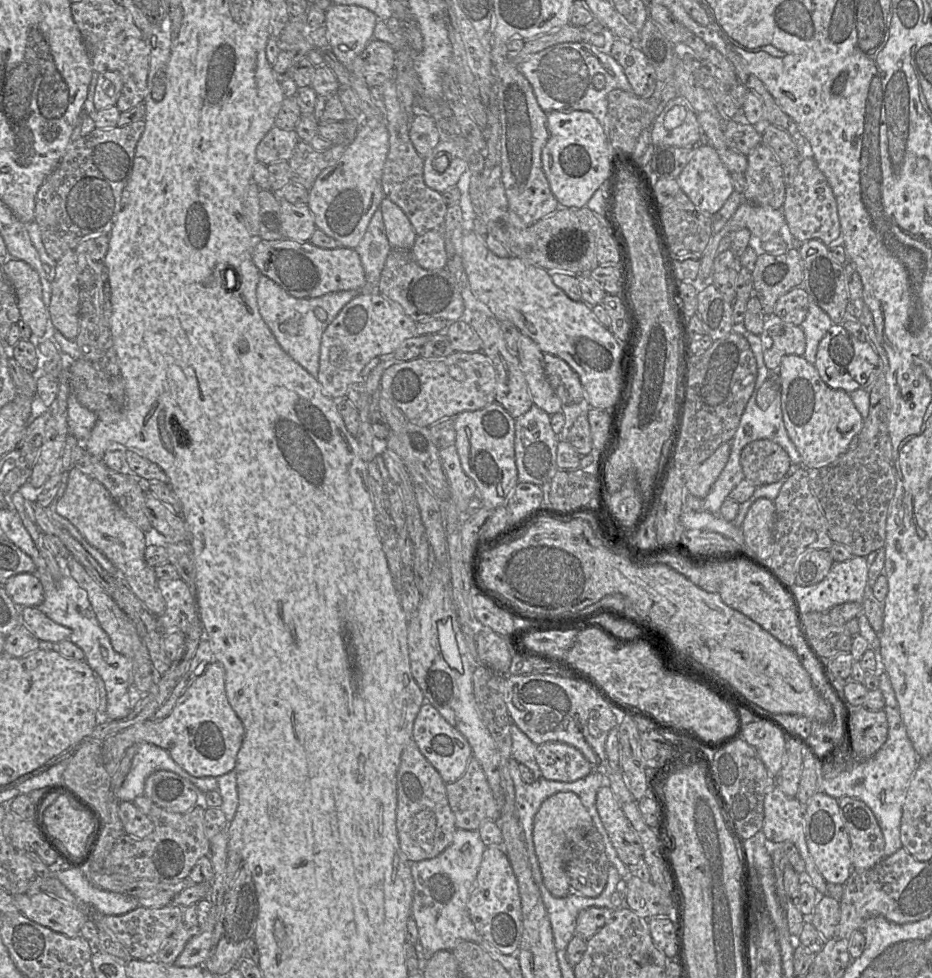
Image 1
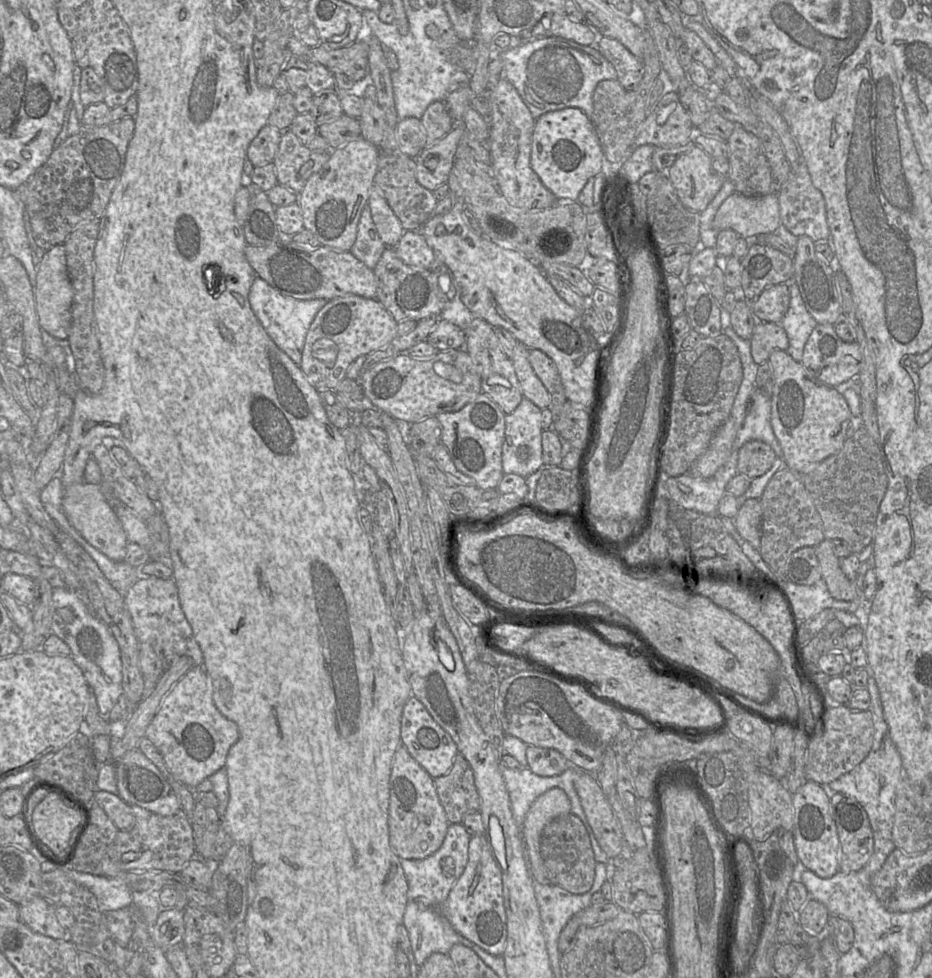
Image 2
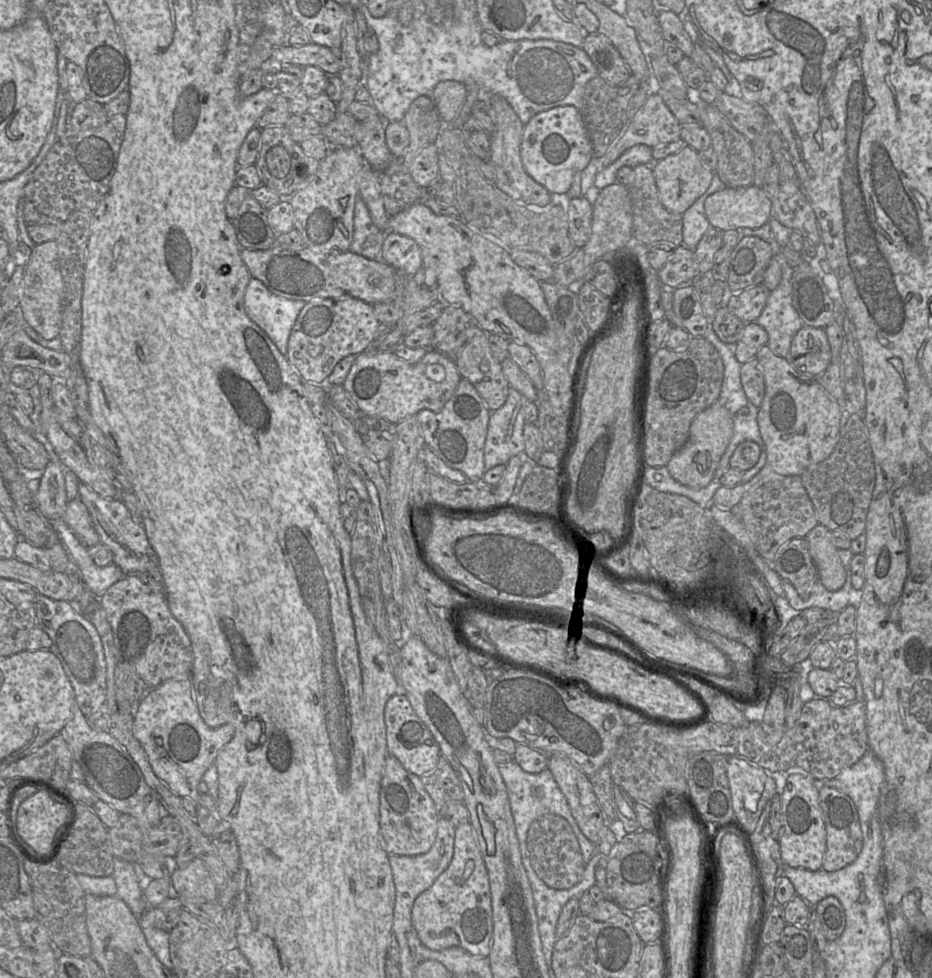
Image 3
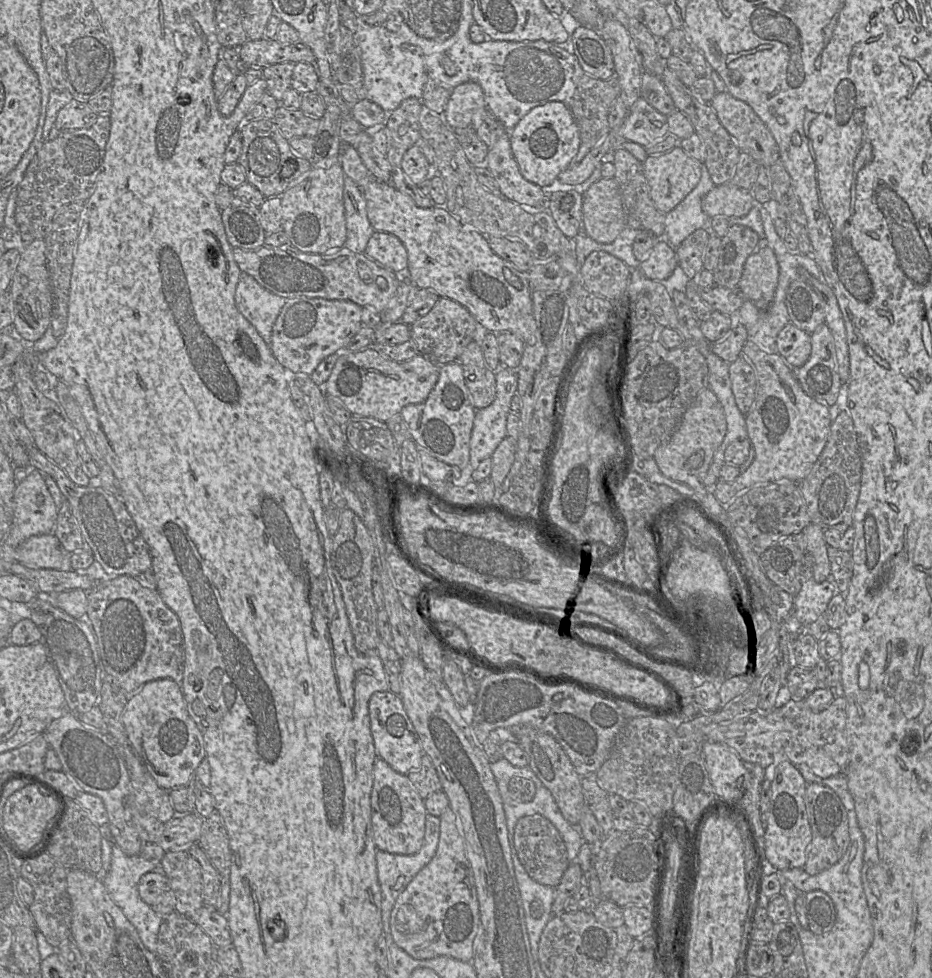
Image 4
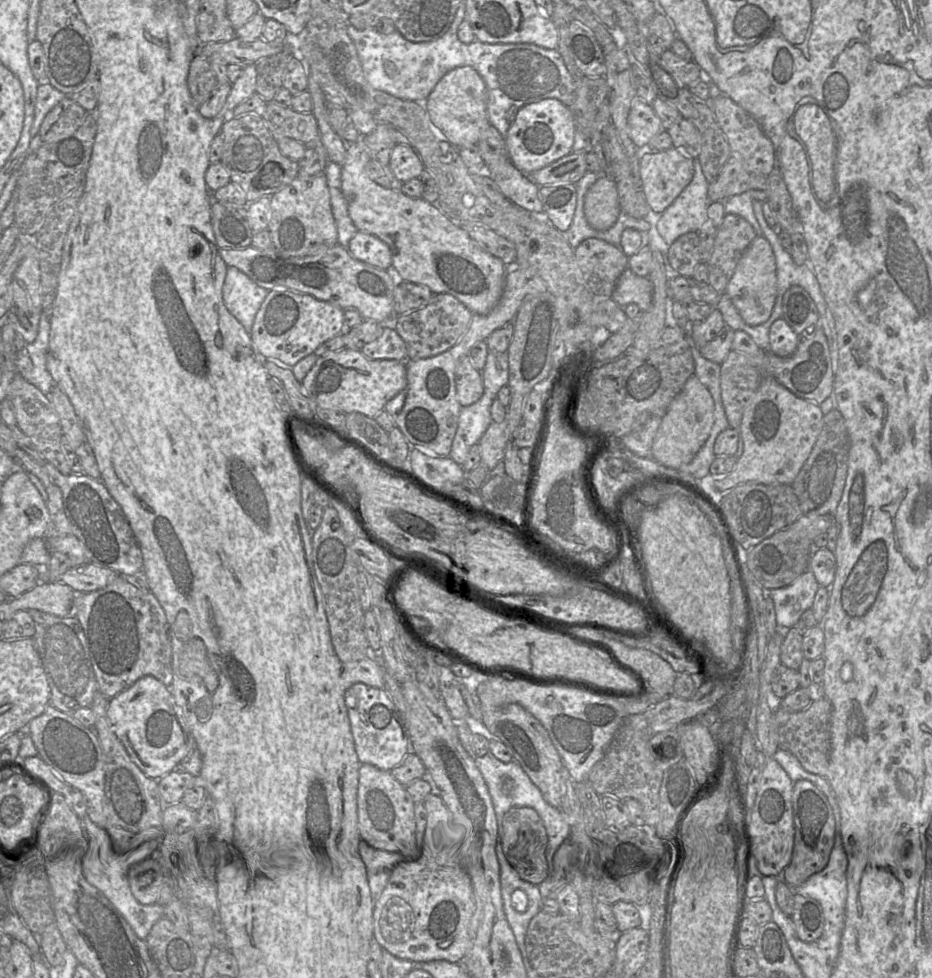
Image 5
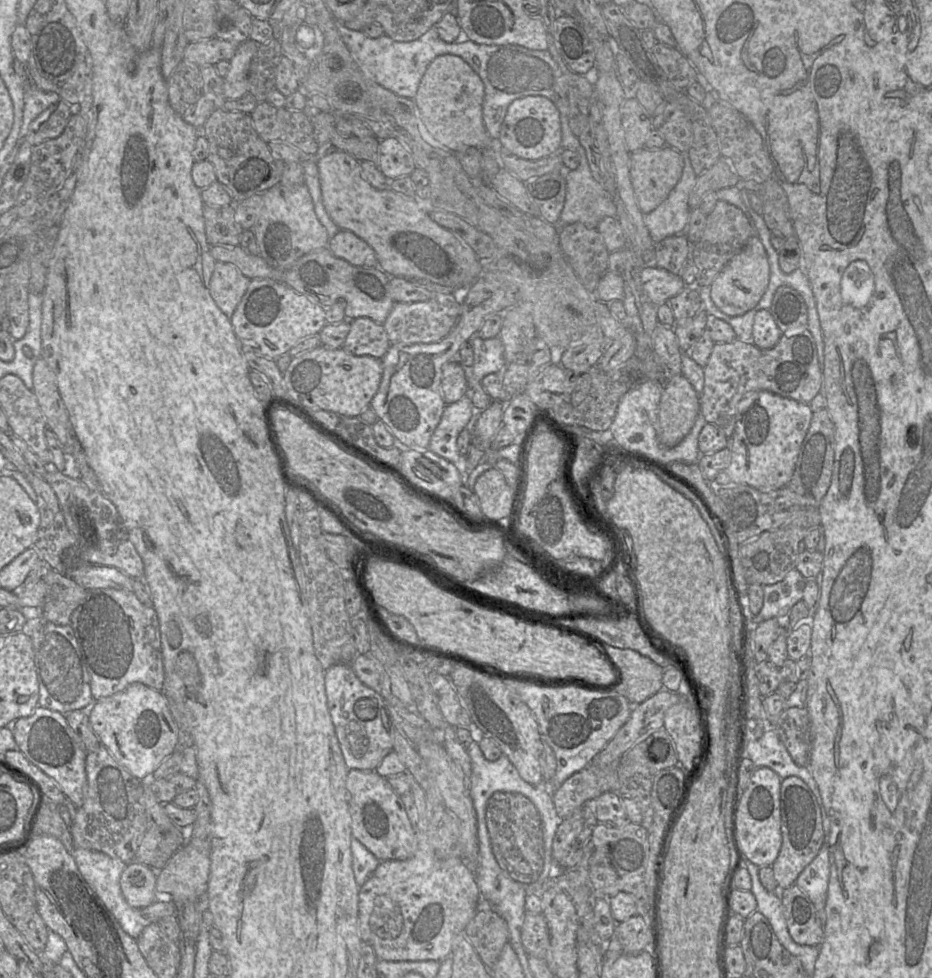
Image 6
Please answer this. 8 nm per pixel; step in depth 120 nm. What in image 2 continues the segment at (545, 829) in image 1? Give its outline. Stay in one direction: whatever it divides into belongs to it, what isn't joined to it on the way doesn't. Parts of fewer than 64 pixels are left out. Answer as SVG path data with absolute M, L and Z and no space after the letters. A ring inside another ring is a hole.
M551 788L531 805L523 826L523 854L535 881L550 884L540 854L540 837L544 827L554 819L571 813L571 802L564 790Z

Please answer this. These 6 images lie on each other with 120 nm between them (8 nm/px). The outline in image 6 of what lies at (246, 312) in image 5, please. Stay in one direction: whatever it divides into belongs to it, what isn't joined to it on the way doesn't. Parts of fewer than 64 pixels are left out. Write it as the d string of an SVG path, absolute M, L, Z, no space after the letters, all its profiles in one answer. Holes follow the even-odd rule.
M216 261L209 288L218 308L230 319L244 296L251 279L233 264Z

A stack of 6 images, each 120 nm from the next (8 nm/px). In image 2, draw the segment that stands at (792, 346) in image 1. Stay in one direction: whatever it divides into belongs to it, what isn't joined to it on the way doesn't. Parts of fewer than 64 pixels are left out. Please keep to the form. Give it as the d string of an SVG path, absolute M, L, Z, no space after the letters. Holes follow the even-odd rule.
M758 322L750 339L751 355L756 364L768 362L773 350L787 350L789 339L779 323Z

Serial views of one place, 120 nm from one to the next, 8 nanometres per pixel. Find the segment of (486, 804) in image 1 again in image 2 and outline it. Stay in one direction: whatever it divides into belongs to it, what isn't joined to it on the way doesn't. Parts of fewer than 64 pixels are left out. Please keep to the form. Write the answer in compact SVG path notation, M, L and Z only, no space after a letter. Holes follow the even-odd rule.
M457 754L446 774L434 778L434 785L450 824L462 824L467 814L479 811L473 770L461 754Z

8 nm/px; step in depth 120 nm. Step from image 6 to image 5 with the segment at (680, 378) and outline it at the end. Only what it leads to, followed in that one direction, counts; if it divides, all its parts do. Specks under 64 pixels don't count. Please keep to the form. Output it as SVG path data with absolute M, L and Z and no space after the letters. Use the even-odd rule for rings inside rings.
M696 376L690 377L661 418L652 443L652 458L672 469L679 469L690 463L710 435L714 424L714 410L715 404L708 389Z

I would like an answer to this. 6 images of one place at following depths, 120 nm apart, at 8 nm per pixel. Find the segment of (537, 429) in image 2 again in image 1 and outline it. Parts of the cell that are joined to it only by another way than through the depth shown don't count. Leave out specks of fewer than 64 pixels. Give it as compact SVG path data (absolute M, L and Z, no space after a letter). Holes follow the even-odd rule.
M533 405L525 414L515 418L515 462L519 482L542 486L557 472L557 445L559 436L553 431L548 413Z

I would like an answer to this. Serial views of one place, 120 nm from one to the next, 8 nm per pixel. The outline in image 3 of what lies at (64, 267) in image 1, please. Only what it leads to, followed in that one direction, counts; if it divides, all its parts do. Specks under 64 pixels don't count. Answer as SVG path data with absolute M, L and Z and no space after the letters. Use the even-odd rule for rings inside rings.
M55 241L36 244L31 248L29 260L20 283L19 306L27 323L44 339L58 338L62 324L64 283L58 264Z

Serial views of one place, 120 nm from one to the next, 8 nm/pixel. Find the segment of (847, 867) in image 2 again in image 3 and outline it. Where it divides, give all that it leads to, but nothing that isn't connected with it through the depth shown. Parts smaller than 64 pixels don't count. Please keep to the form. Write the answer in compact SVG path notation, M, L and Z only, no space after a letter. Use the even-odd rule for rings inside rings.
M829 786L819 789L819 808L826 830L826 850L821 870L837 871L854 862L863 848L863 833L857 808L848 795Z

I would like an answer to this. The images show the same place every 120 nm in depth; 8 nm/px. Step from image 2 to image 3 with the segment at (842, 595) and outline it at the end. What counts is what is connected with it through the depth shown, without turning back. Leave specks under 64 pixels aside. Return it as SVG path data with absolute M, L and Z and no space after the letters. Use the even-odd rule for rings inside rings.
M816 525L805 537L810 555L817 569L818 578L828 591L843 587L848 578L839 556L839 549L834 545L831 531L824 525Z

